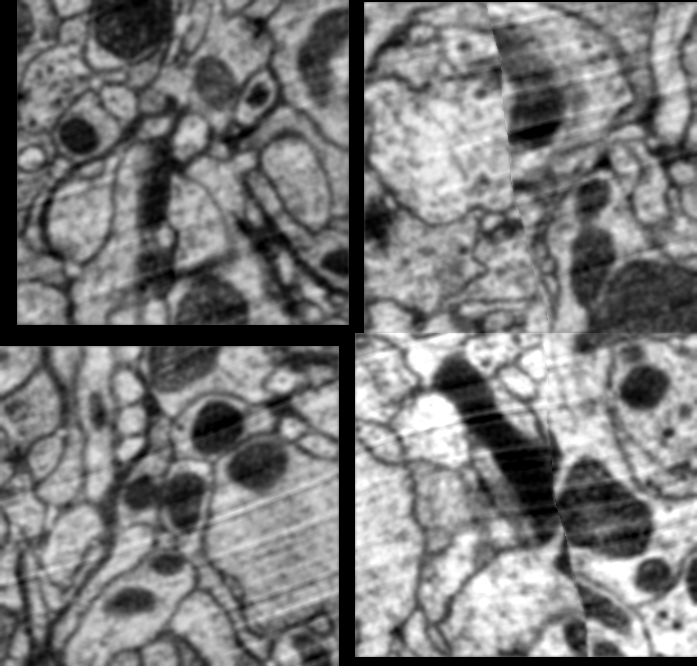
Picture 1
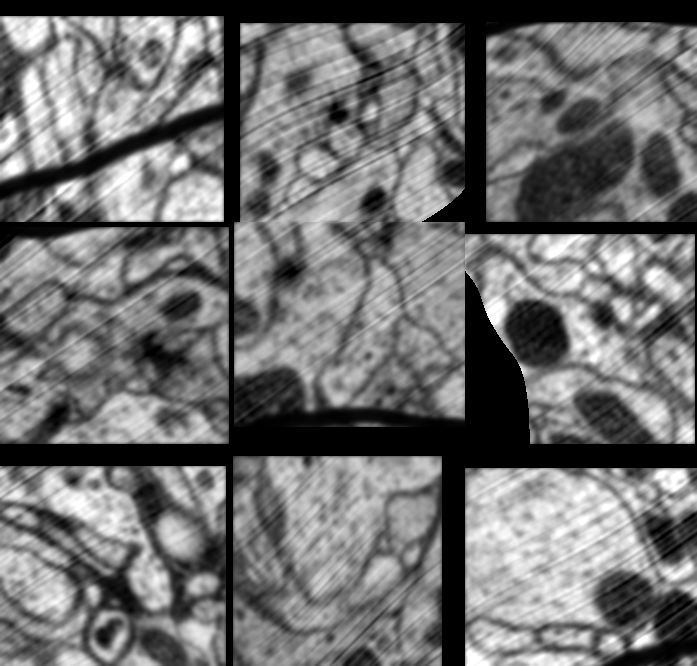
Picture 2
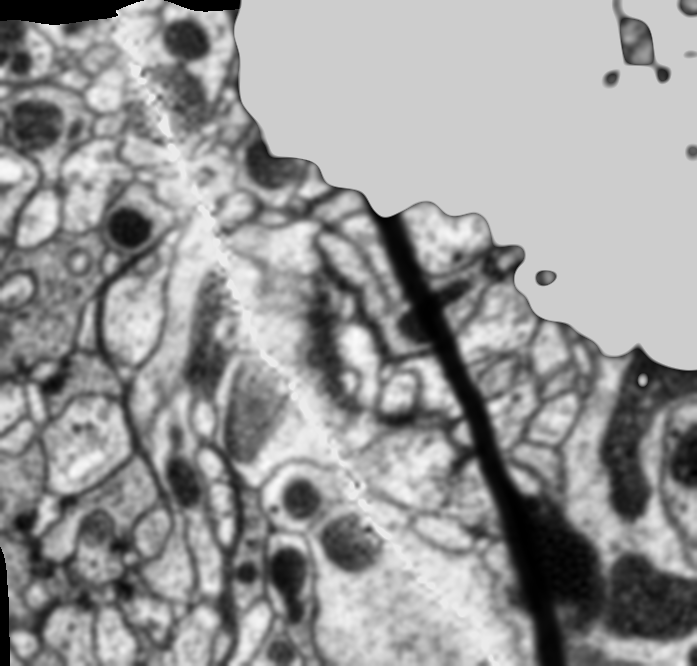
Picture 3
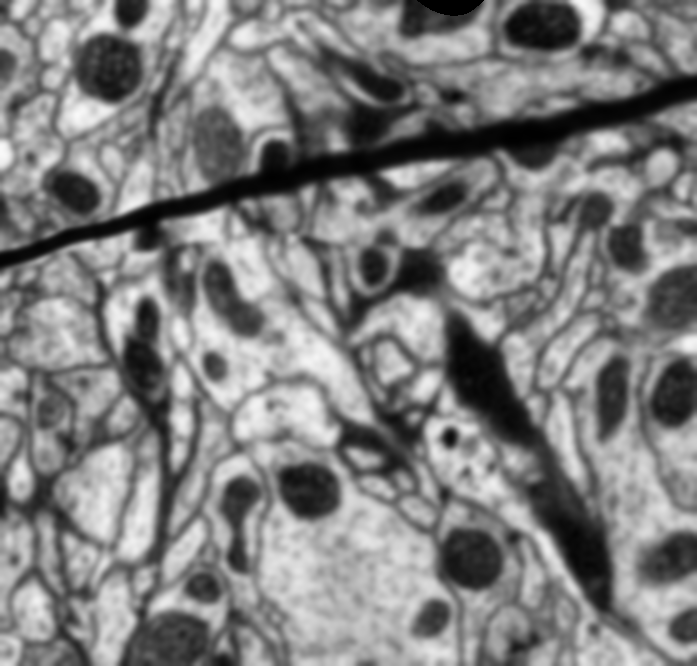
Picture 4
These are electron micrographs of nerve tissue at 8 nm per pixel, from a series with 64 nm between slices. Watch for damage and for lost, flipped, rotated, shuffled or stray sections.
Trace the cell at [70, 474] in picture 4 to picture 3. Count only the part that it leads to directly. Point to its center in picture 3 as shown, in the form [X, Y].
[172, 575]

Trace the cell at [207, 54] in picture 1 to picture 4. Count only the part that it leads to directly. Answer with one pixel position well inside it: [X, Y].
[236, 95]

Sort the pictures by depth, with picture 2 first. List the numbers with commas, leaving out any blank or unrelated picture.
2, 1, 3, 4

